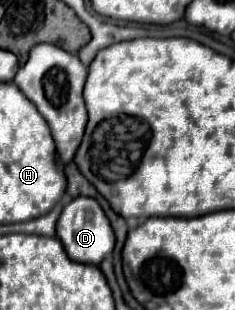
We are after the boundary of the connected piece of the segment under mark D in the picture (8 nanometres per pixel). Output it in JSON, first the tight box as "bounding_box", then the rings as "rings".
{"bounding_box":[57,196,115,264],"rings":[[[77,196],[63,208],[57,220],[57,238],[63,242],[65,252],[71,260],[85,264],[101,264],[101,260],[109,256],[115,248],[115,232],[111,228],[109,218],[105,216],[97,200],[87,196]]]}

